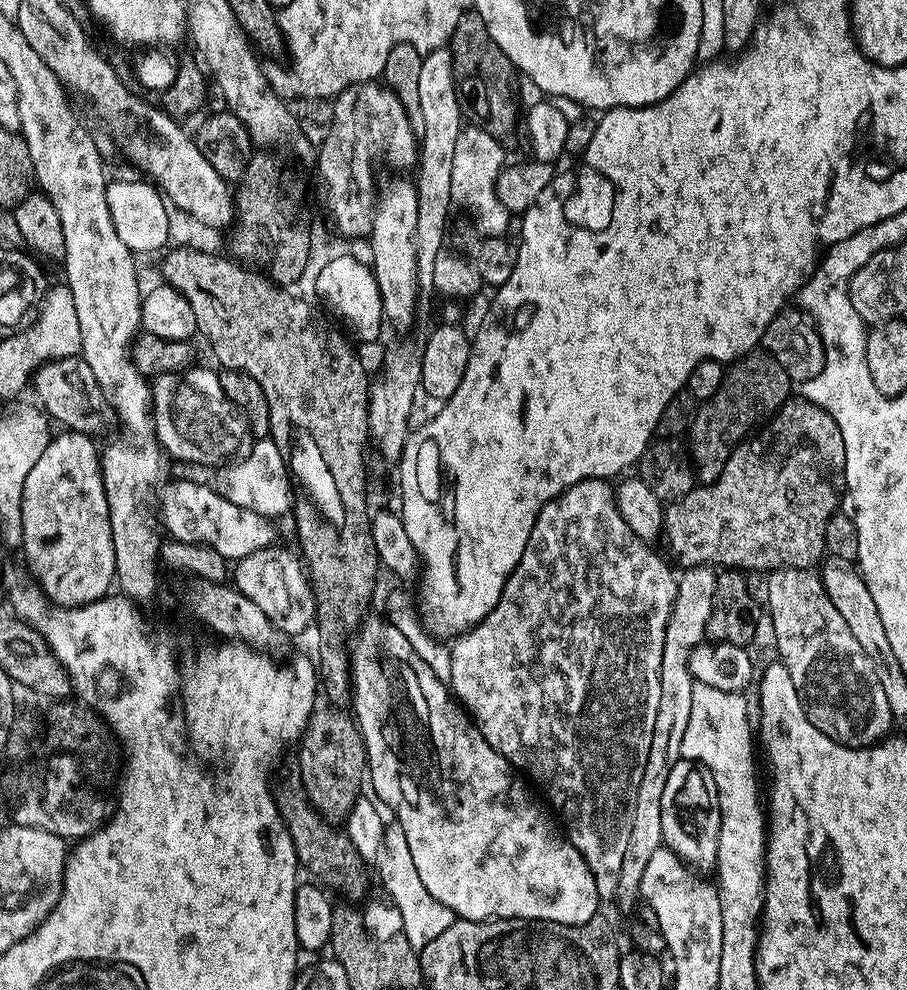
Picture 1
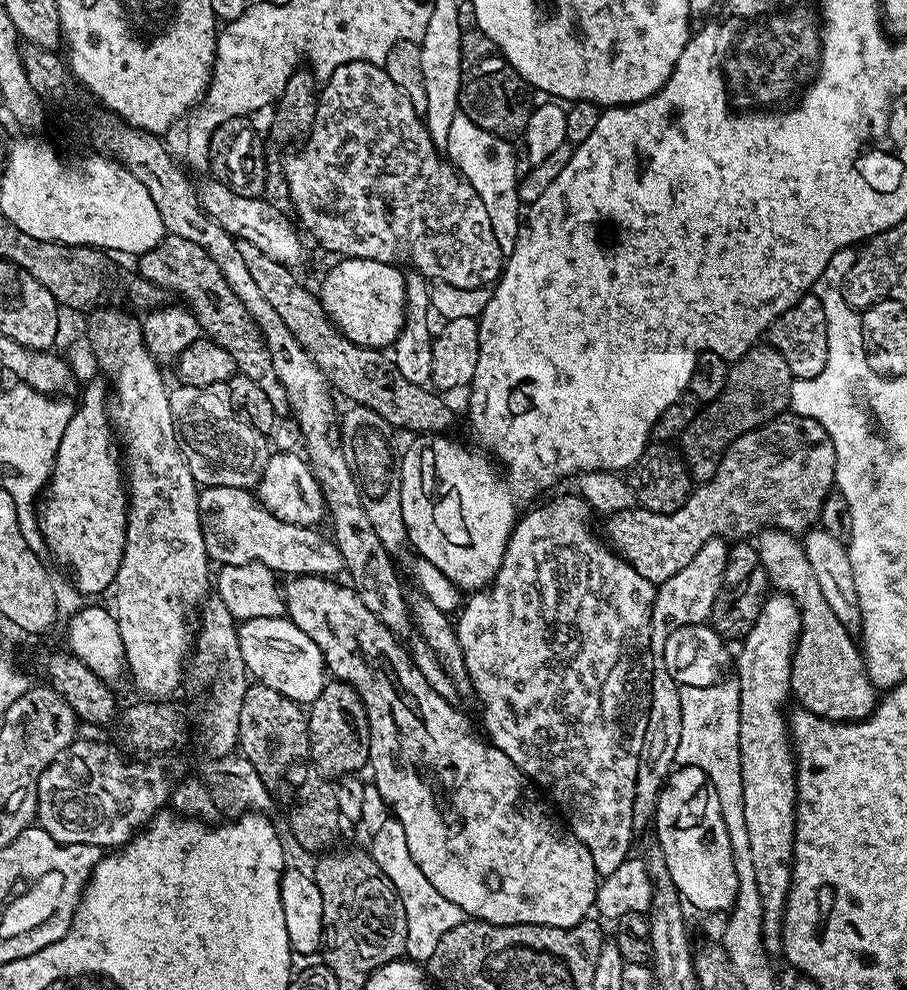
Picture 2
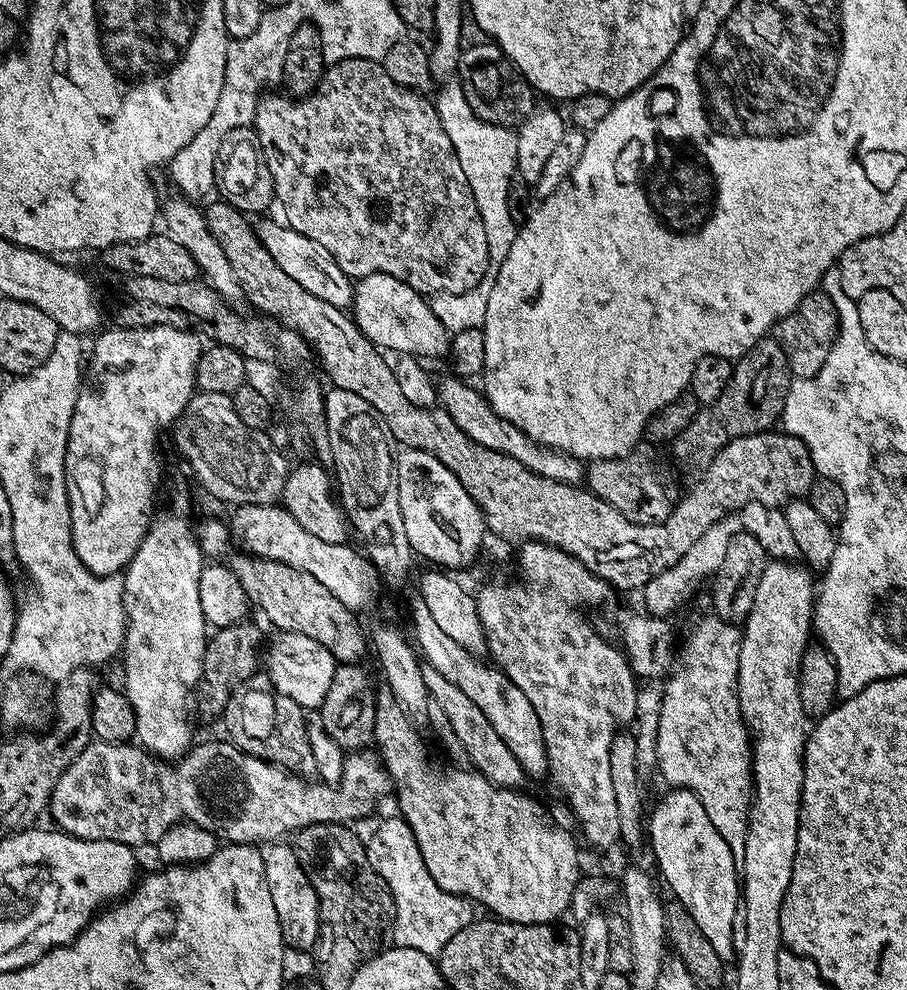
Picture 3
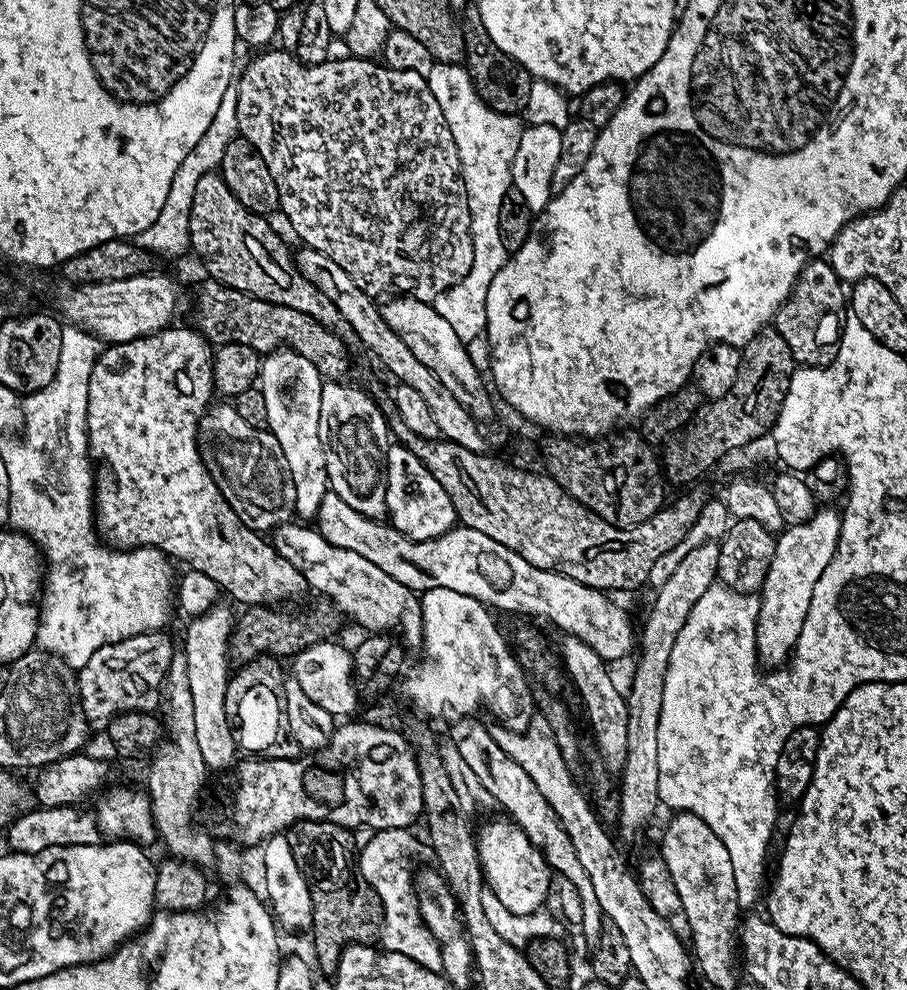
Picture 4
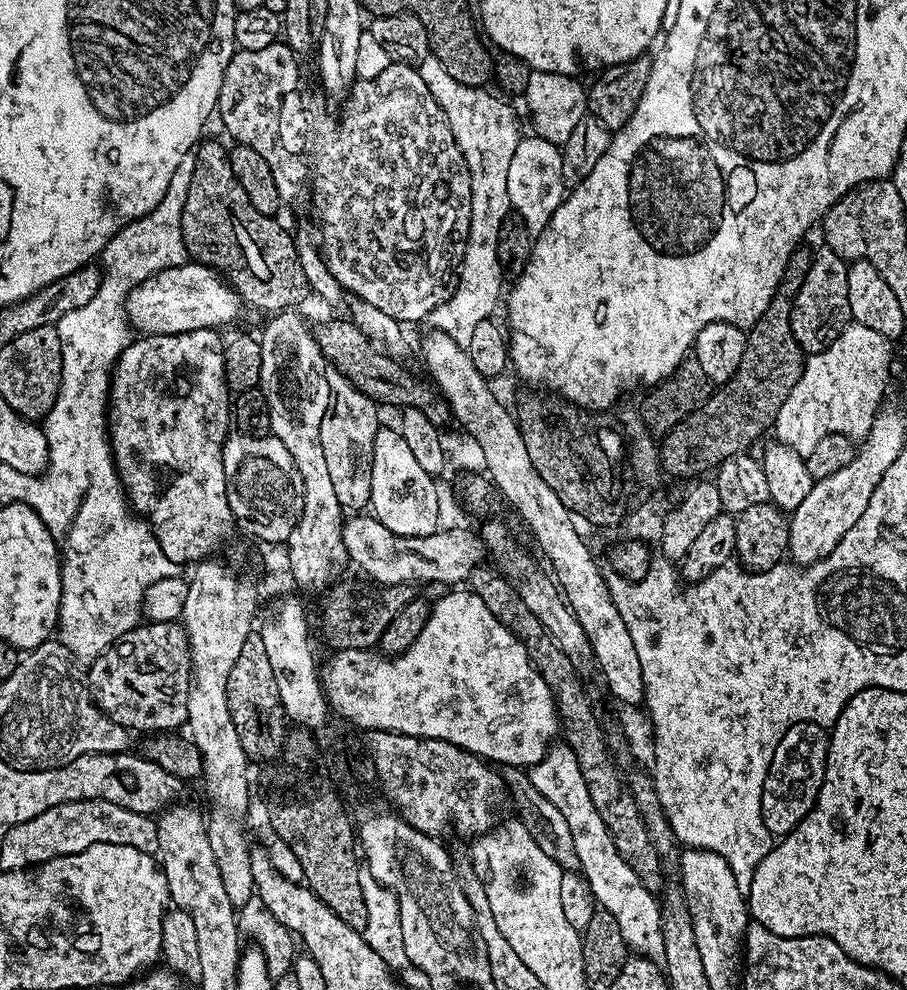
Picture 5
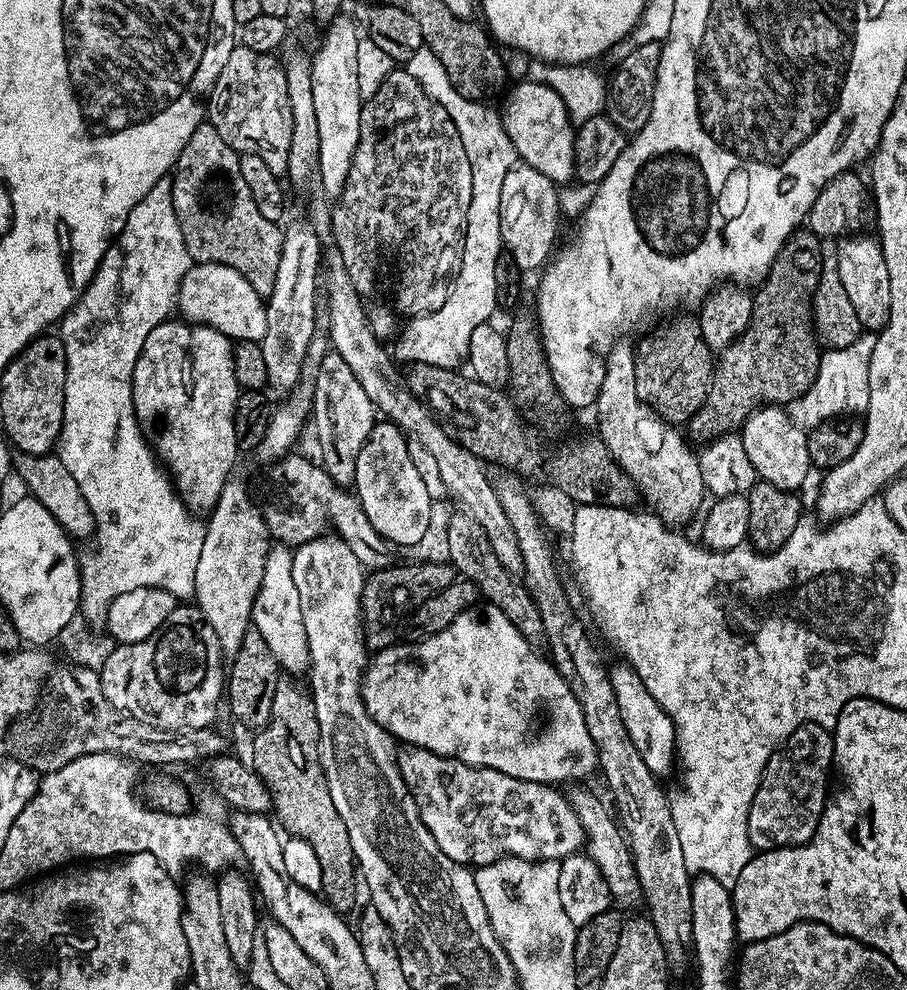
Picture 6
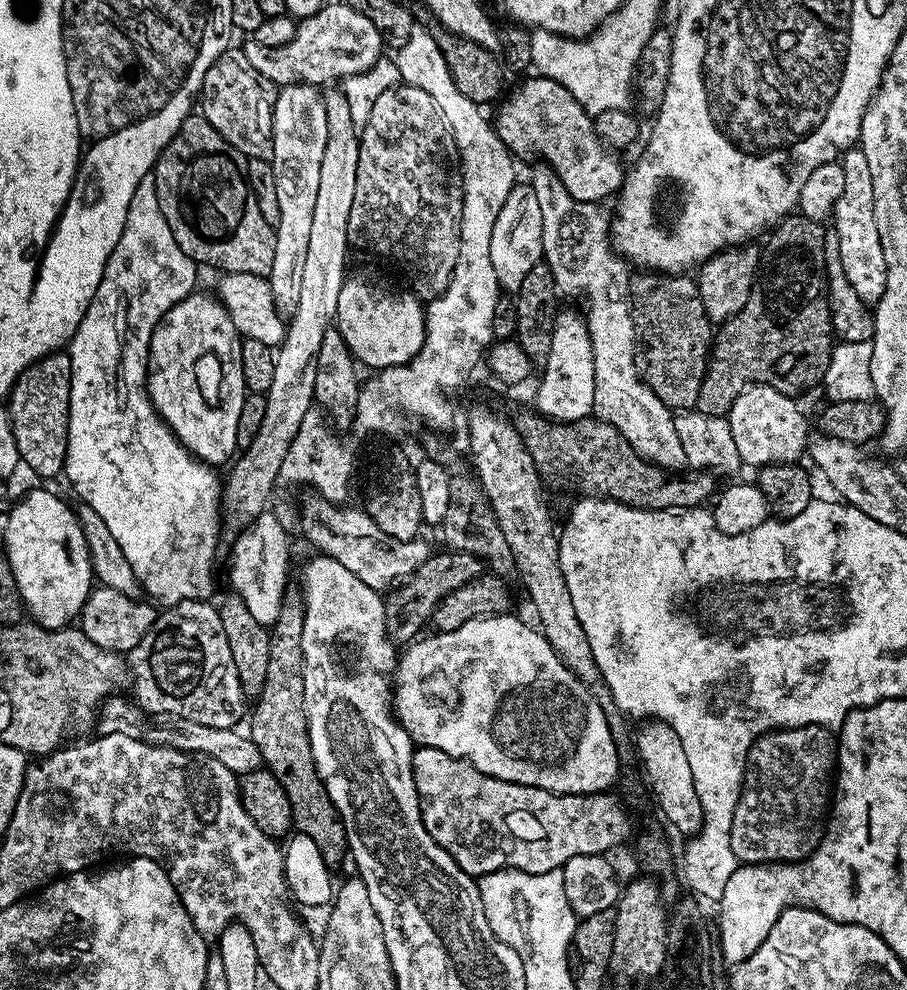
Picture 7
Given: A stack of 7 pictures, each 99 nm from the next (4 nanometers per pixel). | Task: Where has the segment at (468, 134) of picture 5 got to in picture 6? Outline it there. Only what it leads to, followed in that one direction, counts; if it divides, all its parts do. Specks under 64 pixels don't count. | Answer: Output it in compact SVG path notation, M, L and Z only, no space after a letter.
M419 48L405 61L404 70L425 90L432 101L446 110L449 118L454 122L456 133L462 139L462 146L466 152L467 161L476 164L476 172L471 174L471 196L476 200L496 200L496 184L503 185L506 174L515 167L517 154L513 144L505 132L501 113L483 101L463 98L462 94L450 82L449 75L442 62L435 58L429 48Z

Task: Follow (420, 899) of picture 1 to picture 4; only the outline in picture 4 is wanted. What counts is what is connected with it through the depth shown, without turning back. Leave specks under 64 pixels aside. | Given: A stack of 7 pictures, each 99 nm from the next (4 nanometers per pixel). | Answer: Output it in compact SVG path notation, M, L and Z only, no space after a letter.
M382 828L371 833L372 836L358 852L358 872L364 881L378 894L384 907L384 926L378 937L383 951L406 954L426 970L440 972L440 942L429 934L420 916L416 901L416 885L413 869L408 869L408 855L416 848L413 833L406 828Z

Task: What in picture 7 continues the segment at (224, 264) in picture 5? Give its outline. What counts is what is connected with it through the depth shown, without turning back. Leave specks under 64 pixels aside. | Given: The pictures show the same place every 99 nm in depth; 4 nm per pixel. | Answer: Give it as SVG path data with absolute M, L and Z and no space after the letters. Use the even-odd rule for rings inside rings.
M203 114L190 115L182 122L178 134L156 162L154 179L157 193L172 192L170 223L178 246L191 260L212 268L225 264L229 273L257 271L252 240L267 232L268 236L270 225L262 218L254 190L248 185L248 160L210 126ZM224 240L232 240L225 260Z

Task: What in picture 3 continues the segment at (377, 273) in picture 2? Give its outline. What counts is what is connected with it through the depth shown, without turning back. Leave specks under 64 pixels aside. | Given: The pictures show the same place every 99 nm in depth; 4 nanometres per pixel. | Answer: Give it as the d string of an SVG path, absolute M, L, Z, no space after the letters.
M379 272L355 281L350 316L369 342L381 350L417 358L449 355L450 332L432 313L431 303L407 282L390 274Z

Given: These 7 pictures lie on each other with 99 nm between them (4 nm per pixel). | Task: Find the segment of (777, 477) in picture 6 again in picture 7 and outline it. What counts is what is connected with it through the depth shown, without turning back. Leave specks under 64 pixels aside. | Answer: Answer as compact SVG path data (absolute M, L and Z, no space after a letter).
M753 382L738 394L738 398L732 403L732 409L726 413L726 418L730 422L730 434L734 434L734 446L738 446L738 454L745 465L794 464L801 459L800 455L805 455L810 427L808 428L808 420L804 417L803 410L796 403L793 397L768 384Z

